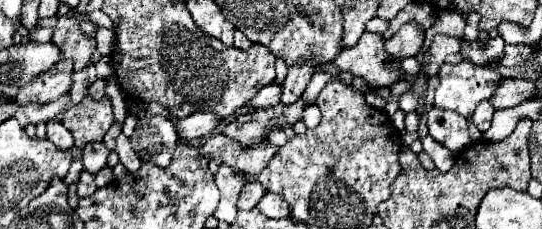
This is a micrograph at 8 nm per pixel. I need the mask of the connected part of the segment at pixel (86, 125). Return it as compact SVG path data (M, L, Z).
M85 97L79 105L65 109L59 121L71 131L77 149L83 149L87 143L99 143L103 133L107 133L107 129L113 125L111 99L103 97L95 101Z

